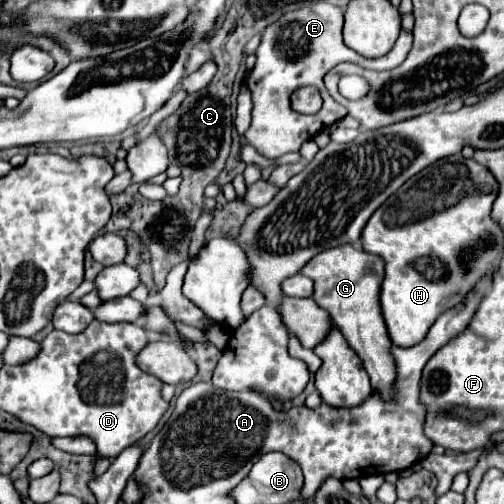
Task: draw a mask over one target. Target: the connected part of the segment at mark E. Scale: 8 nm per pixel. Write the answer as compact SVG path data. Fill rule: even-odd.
M316 2L314 6L284 14L280 20L276 20L262 32L262 42L256 50L258 60L246 80L252 92L254 110L252 124L244 132L242 144L250 144L266 158L278 158L288 152L298 152L306 140L312 140L320 130L332 126L334 122L340 122L346 116L346 108L332 100L322 82L328 70L332 70L340 62L354 62L370 70L392 70L394 66L400 66L406 60L412 48L412 34L402 30L394 48L384 58L364 58L344 44L342 24L344 14L338 6L330 6L328 2ZM306 84L316 86L324 98L322 110L314 116L304 116L290 108L290 94L296 90L296 86Z

